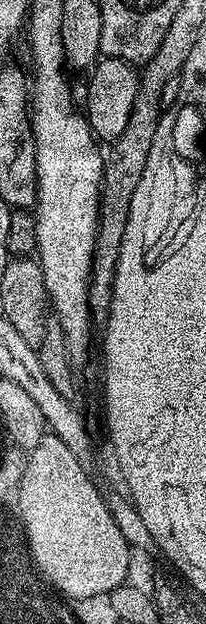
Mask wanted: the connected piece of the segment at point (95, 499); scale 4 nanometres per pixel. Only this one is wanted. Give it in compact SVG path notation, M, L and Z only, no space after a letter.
M46 435L38 447L27 452L32 464L29 465L29 478L24 480L23 511L28 533L32 533L35 564L41 568L48 584L73 602L112 594L126 582L130 551L114 515L108 509L101 486L88 478L89 470L78 463L73 452L58 436Z

